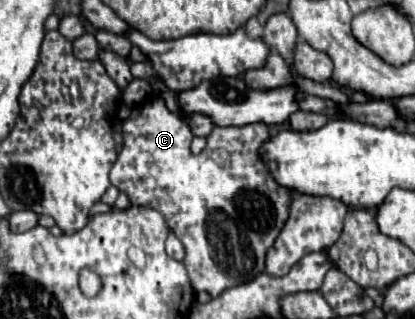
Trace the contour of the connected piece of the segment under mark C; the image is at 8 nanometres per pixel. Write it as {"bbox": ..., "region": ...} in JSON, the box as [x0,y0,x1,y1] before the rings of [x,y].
{"bbox":[110,96,292,298],"region":[[[150,96],[138,104],[122,124],[124,148],[110,170],[110,182],[120,192],[126,192],[136,206],[150,206],[164,214],[166,224],[174,230],[176,238],[186,248],[186,270],[196,292],[208,292],[212,298],[220,296],[226,288],[254,280],[264,272],[268,248],[282,232],[292,202],[292,190],[280,186],[270,174],[260,148],[270,140],[266,124],[214,128],[208,136],[208,146],[198,156],[190,154],[192,132],[186,120],[172,114],[160,96]]]}

